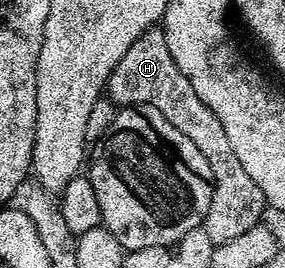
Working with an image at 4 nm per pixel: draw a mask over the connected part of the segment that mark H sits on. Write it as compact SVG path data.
M162 27L148 28L131 43L129 50L125 50L123 57L109 74L105 92L116 106L148 104L161 110L165 119L177 126L177 130L181 130L181 134L185 134L185 138L189 138L189 142L193 142L197 150L201 150L205 162L209 162L209 179L213 190L209 214L203 219L202 227L207 229L209 238L216 246L229 243L263 220L265 201L261 188L249 176L245 167L241 166L237 154L233 154L233 146L229 143L225 126L221 126L217 114L213 114L213 110L209 110L209 106L205 106L205 102L197 98L197 90L189 86L189 78L185 78L177 62L173 62L173 54L169 54Z

